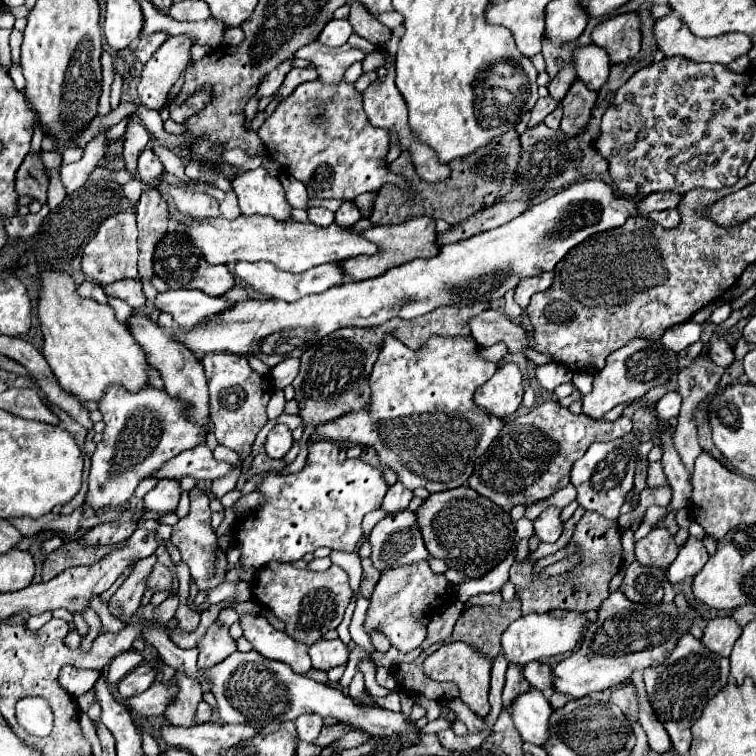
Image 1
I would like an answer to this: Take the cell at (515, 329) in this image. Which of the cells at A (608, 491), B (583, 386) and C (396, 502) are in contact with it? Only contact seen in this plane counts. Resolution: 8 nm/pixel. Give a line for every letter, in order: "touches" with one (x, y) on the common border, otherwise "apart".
A: apart
B: apart
C: apart

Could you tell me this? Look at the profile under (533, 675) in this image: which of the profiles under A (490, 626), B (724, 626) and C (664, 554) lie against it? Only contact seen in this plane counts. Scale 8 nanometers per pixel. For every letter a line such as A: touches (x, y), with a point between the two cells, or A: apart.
A: apart
B: apart
C: apart

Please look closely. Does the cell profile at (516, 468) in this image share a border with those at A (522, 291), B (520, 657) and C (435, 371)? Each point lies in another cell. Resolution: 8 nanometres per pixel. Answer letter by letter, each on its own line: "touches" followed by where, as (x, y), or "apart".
A: apart
B: apart
C: touches (485, 452)

